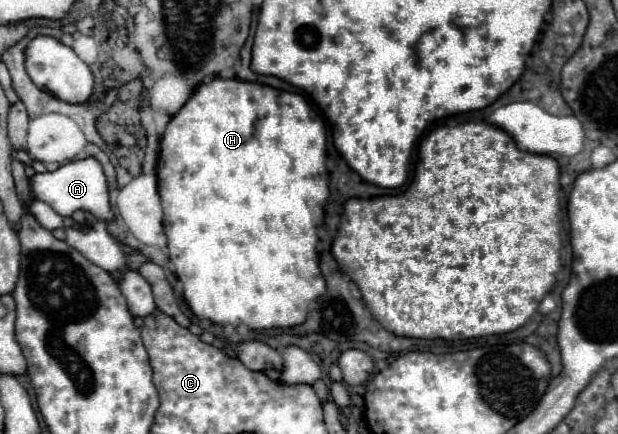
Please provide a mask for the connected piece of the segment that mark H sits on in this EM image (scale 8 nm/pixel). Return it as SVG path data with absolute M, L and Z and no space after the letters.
M212 78L208 82L202 82L188 98L188 102L180 108L180 112L174 114L172 120L168 122L160 140L160 162L156 168L158 194L162 198L162 208L164 208L164 228L168 238L170 260L176 266L176 276L184 284L184 298L190 310L198 318L206 318L216 324L234 324L234 326L246 324L248 328L254 330L290 328L306 320L308 304L326 290L326 282L318 268L316 242L318 242L318 228L324 220L324 206L330 196L328 170L326 170L327 125L321 119L326 118L323 112L319 112L319 120L314 120L315 112L312 109L309 100L301 93L280 92L270 86L246 82L238 78L228 78L228 80Z

